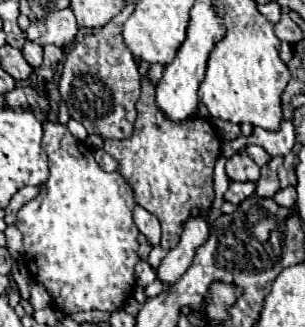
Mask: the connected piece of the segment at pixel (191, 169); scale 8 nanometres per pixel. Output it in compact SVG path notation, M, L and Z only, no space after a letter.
M147 79L141 81L141 97L135 103L137 109L137 121L135 121L135 131L129 139L123 141L105 141L103 149L119 161L119 173L125 177L125 181L133 187L135 193L135 203L153 213L159 223L161 223L161 247L169 251L171 247L177 245L181 227L187 221L189 213L195 207L201 207L207 203L209 197L209 207L213 203L213 167L221 154L220 137L213 124L207 119L191 119L175 125L173 121L167 121L159 109L155 109L155 85L149 83Z

